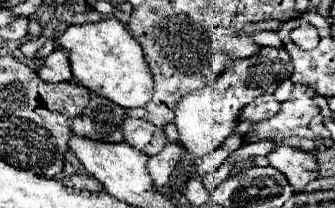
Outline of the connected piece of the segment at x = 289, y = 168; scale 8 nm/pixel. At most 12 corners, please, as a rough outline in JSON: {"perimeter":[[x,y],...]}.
{"perimeter":[[276,145],[266,155],[294,191],[316,179],[318,163],[306,151]]}

